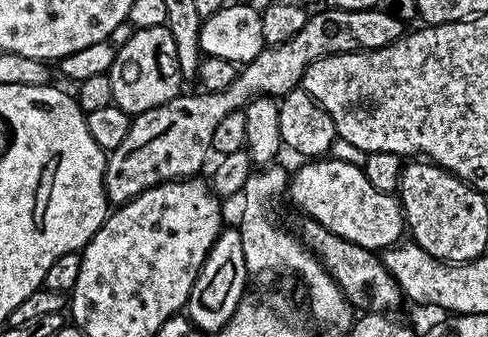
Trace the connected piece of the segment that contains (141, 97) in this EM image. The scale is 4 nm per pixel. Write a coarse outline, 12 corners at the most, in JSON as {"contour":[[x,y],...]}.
{"contour":[[166,25],[115,49],[113,105],[131,116],[179,97],[184,79]]}

